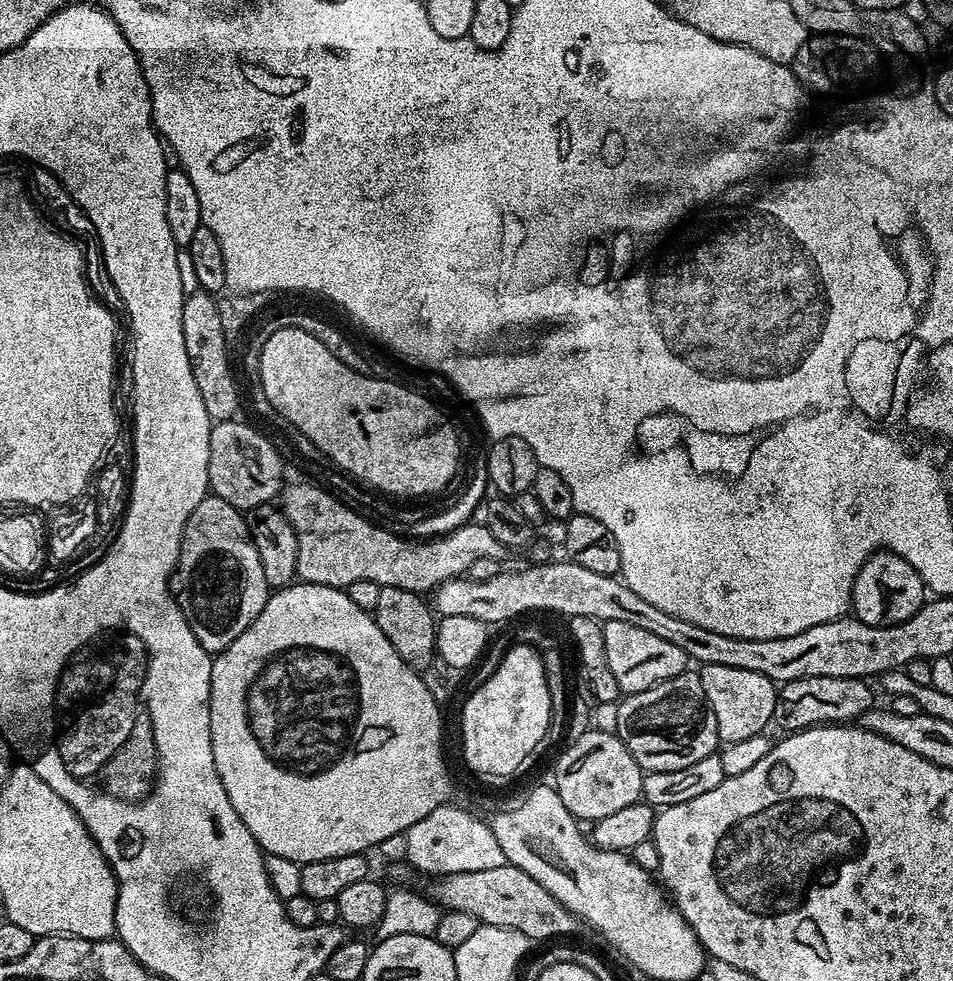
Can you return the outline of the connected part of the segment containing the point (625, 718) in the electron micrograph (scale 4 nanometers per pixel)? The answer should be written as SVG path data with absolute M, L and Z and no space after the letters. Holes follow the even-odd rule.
M686 670L650 690L625 695L617 706L616 735L645 772L683 770L721 747L714 710L706 702L699 671ZM693 671L693 672L692 672Z

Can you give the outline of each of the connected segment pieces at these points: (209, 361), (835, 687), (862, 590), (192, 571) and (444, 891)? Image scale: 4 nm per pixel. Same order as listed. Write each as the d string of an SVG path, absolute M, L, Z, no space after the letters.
M198 291L185 295L182 306L182 334L186 338L186 354L194 370L194 382L198 382L198 394L206 405L206 414L213 422L230 420L240 408L240 388L232 373L232 360L228 357L229 337L222 328L217 297L211 292Z
M798 678L779 685L772 724L785 728L785 733L802 732L817 726L840 726L855 721L874 706L872 688L864 678Z
M881 550L869 556L854 578L851 611L855 619L874 626L900 624L913 616L925 600L926 589L914 566L910 566L910 562L906 562L898 554Z
M211 494L205 496L202 502L198 502L194 514L190 514L190 518L184 527L180 557L176 563L176 571L172 573L170 591L172 595L175 596L176 604L182 610L186 622L190 626L190 630L194 630L198 642L202 642L202 646L209 654L215 654L222 650L226 650L226 646L230 646L230 642L234 642L234 638L238 638L238 634L242 634L242 630L246 630L246 626L250 626L250 622L254 622L254 618L258 618L258 614L262 614L262 606L266 606L266 602L270 595L270 589L266 582L266 574L262 574L262 558L258 556L258 550L250 538L250 534L248 533L248 521L245 513L241 511L241 509L230 506L230 502L226 502L222 498L218 498Z
M505 862L490 870L470 870L469 873L450 873L433 879L431 899L444 910L463 910L466 914L474 914L481 925L490 927L509 928L516 930L516 926L522 926L522 934L529 937L532 942L546 942L546 934L553 938L564 938L567 932L572 932L578 927L578 921L566 906L562 906L555 898L548 898L544 894L544 888L526 874L526 870L518 870L518 866Z

